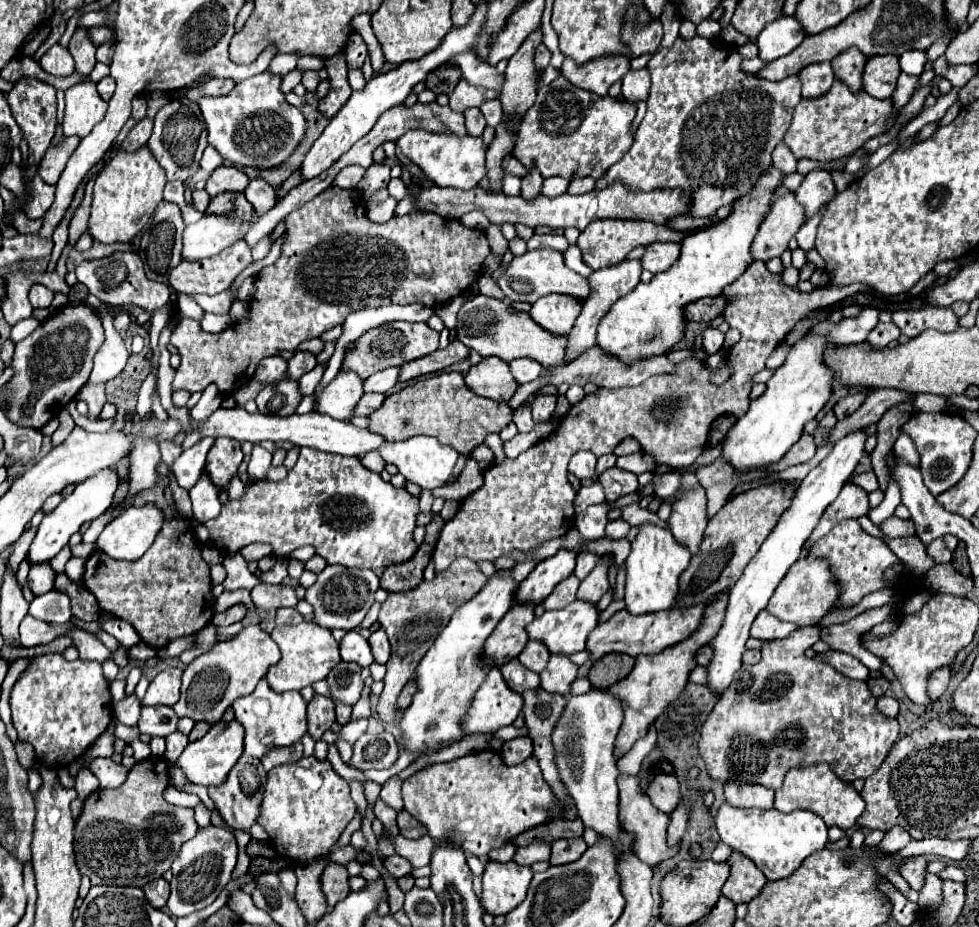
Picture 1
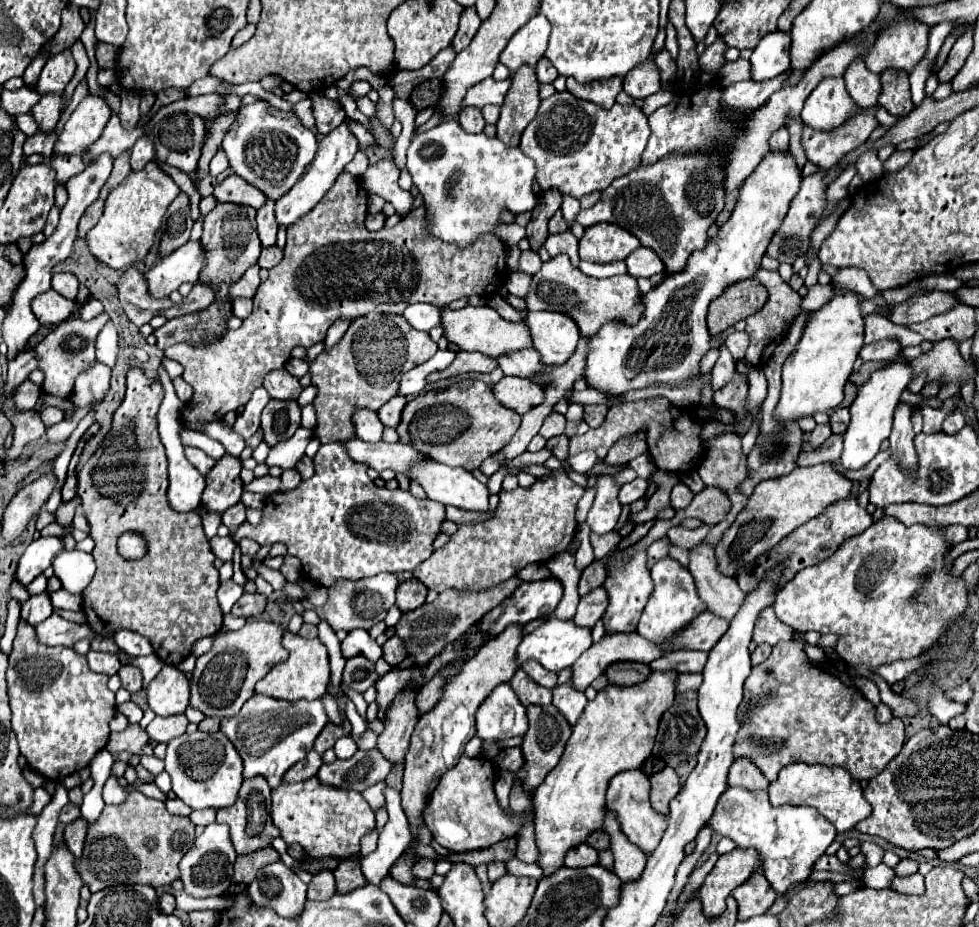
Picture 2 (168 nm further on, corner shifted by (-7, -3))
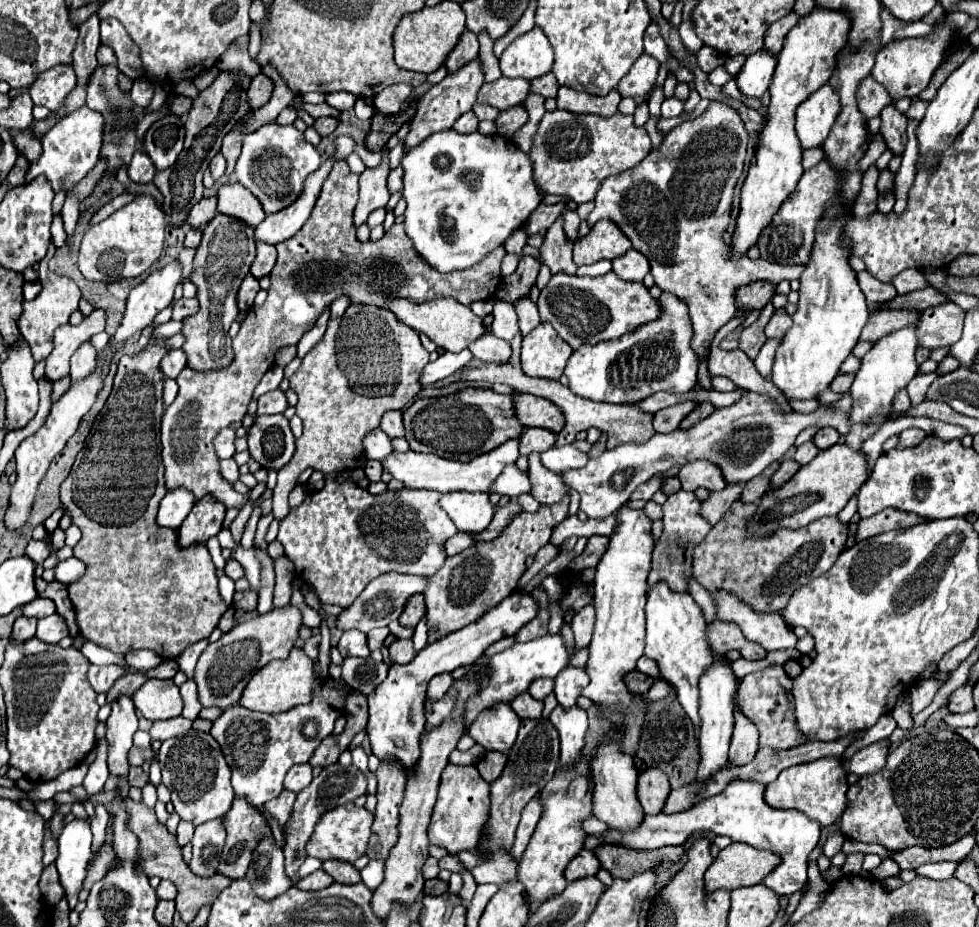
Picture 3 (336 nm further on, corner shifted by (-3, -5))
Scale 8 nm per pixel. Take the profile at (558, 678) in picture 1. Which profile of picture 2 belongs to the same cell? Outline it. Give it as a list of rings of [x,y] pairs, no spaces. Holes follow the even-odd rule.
[[[566,683],[566,685],[560,685],[560,687],[554,687],[554,701],[552,705],[566,717],[566,721],[574,727],[576,721],[580,719],[584,707],[586,707],[586,695],[580,693],[580,691],[574,691],[572,689],[572,683]]]

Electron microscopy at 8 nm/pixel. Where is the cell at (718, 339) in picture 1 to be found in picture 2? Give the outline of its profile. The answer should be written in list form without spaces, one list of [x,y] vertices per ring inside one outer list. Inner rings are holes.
[[[722,345],[720,357],[712,369],[712,391],[718,391],[724,385],[728,385],[728,381],[732,381],[732,377],[734,377],[734,359],[732,359],[730,351],[726,349],[726,345]]]

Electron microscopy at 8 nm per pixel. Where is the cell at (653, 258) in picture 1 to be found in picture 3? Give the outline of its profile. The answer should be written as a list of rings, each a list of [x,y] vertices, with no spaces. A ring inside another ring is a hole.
[[[630,249],[622,257],[616,257],[612,261],[612,271],[624,281],[642,281],[644,275],[650,271],[650,265],[640,251]]]

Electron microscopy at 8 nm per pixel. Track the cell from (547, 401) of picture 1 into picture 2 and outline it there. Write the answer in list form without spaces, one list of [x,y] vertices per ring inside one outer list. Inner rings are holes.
[[[550,413],[550,415],[544,419],[544,423],[542,423],[542,427],[540,427],[538,433],[540,433],[544,439],[550,439],[550,437],[562,435],[562,433],[564,433],[564,425],[566,425],[564,415]]]

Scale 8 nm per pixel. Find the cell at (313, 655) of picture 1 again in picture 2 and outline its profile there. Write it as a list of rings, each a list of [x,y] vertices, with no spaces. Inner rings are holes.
[[[286,633],[284,635],[284,647],[290,651],[288,659],[274,665],[266,677],[256,683],[258,695],[268,695],[282,701],[298,701],[298,699],[320,699],[326,693],[326,685],[330,679],[330,663],[328,663],[328,651],[320,643],[320,639],[304,639],[300,635]]]

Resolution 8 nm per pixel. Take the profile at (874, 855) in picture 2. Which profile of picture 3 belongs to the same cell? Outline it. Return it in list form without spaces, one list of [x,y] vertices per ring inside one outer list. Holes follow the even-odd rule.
[[[852,853],[852,855],[848,855],[846,863],[842,865],[842,873],[844,875],[856,875],[856,873],[860,873],[862,861],[864,861],[864,853]]]

